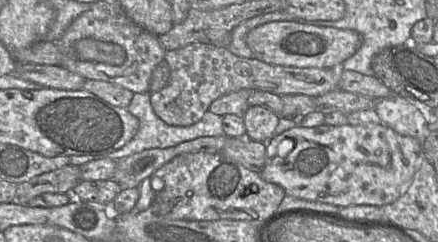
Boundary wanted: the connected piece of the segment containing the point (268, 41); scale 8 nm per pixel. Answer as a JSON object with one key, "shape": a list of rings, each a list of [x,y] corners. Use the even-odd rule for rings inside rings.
{"shape":[[[274,21],[252,29],[246,43],[253,58],[272,65],[299,68],[332,68],[350,58],[361,46],[362,36],[355,30],[311,25],[302,21]]]}

